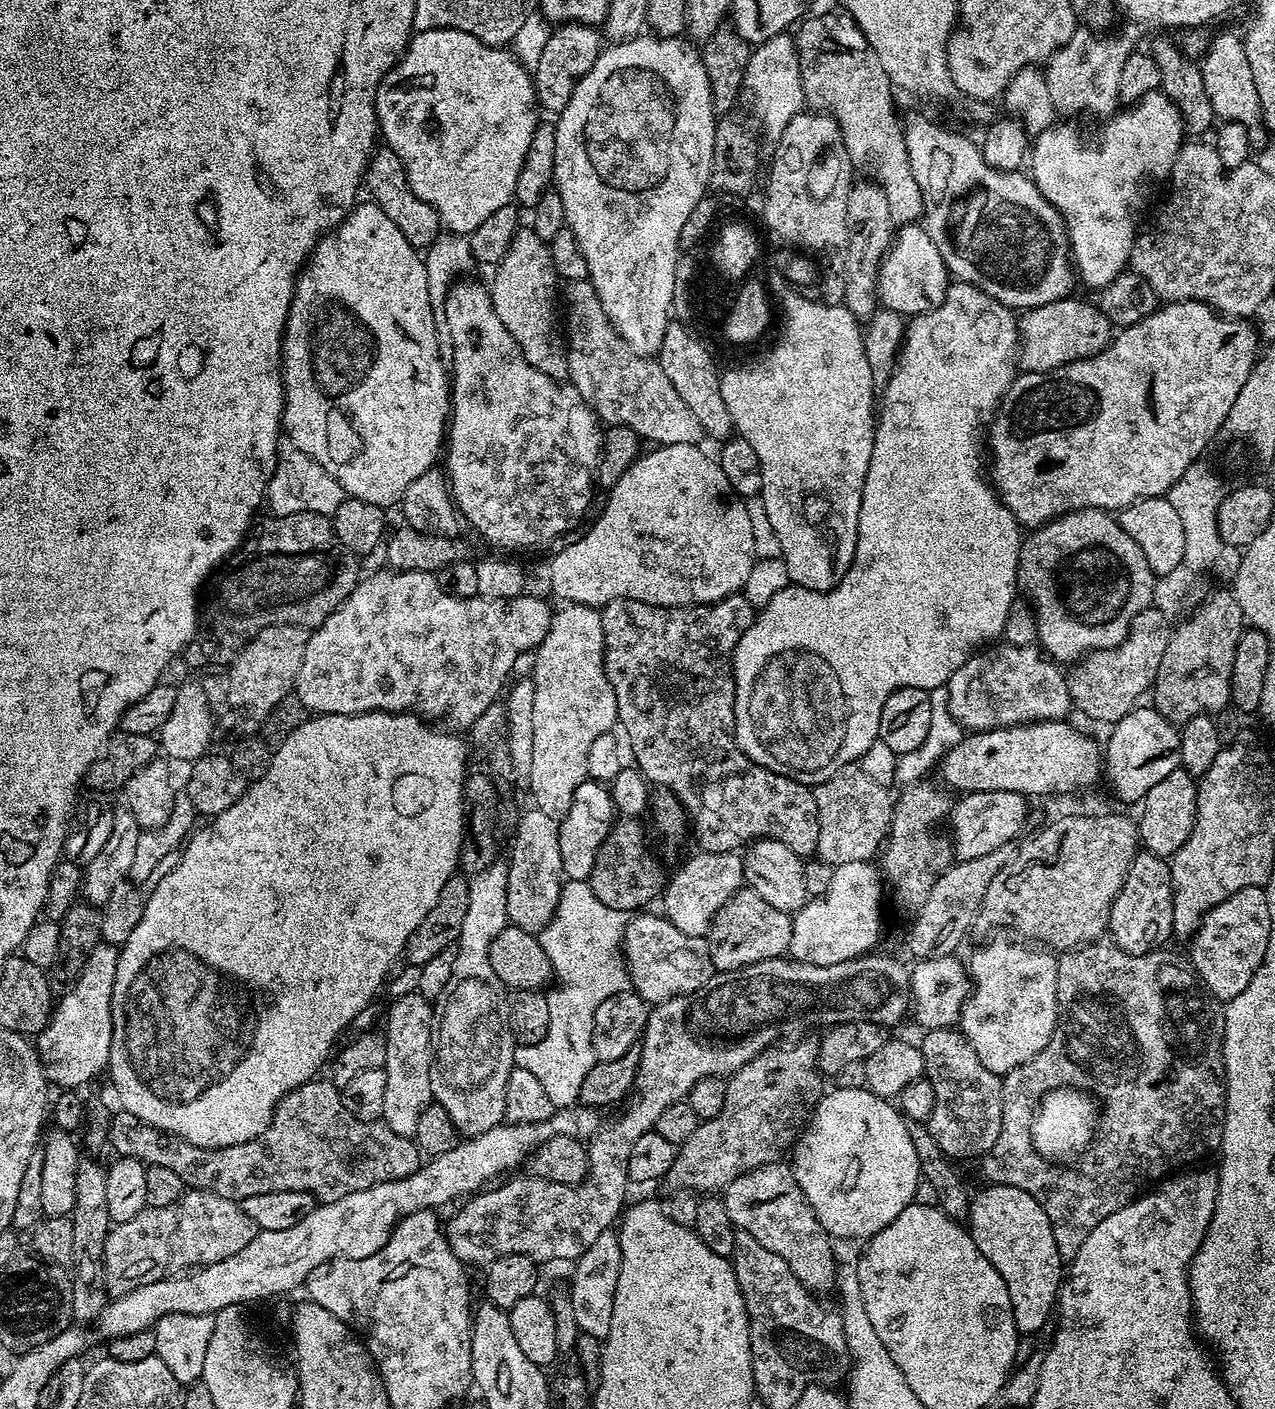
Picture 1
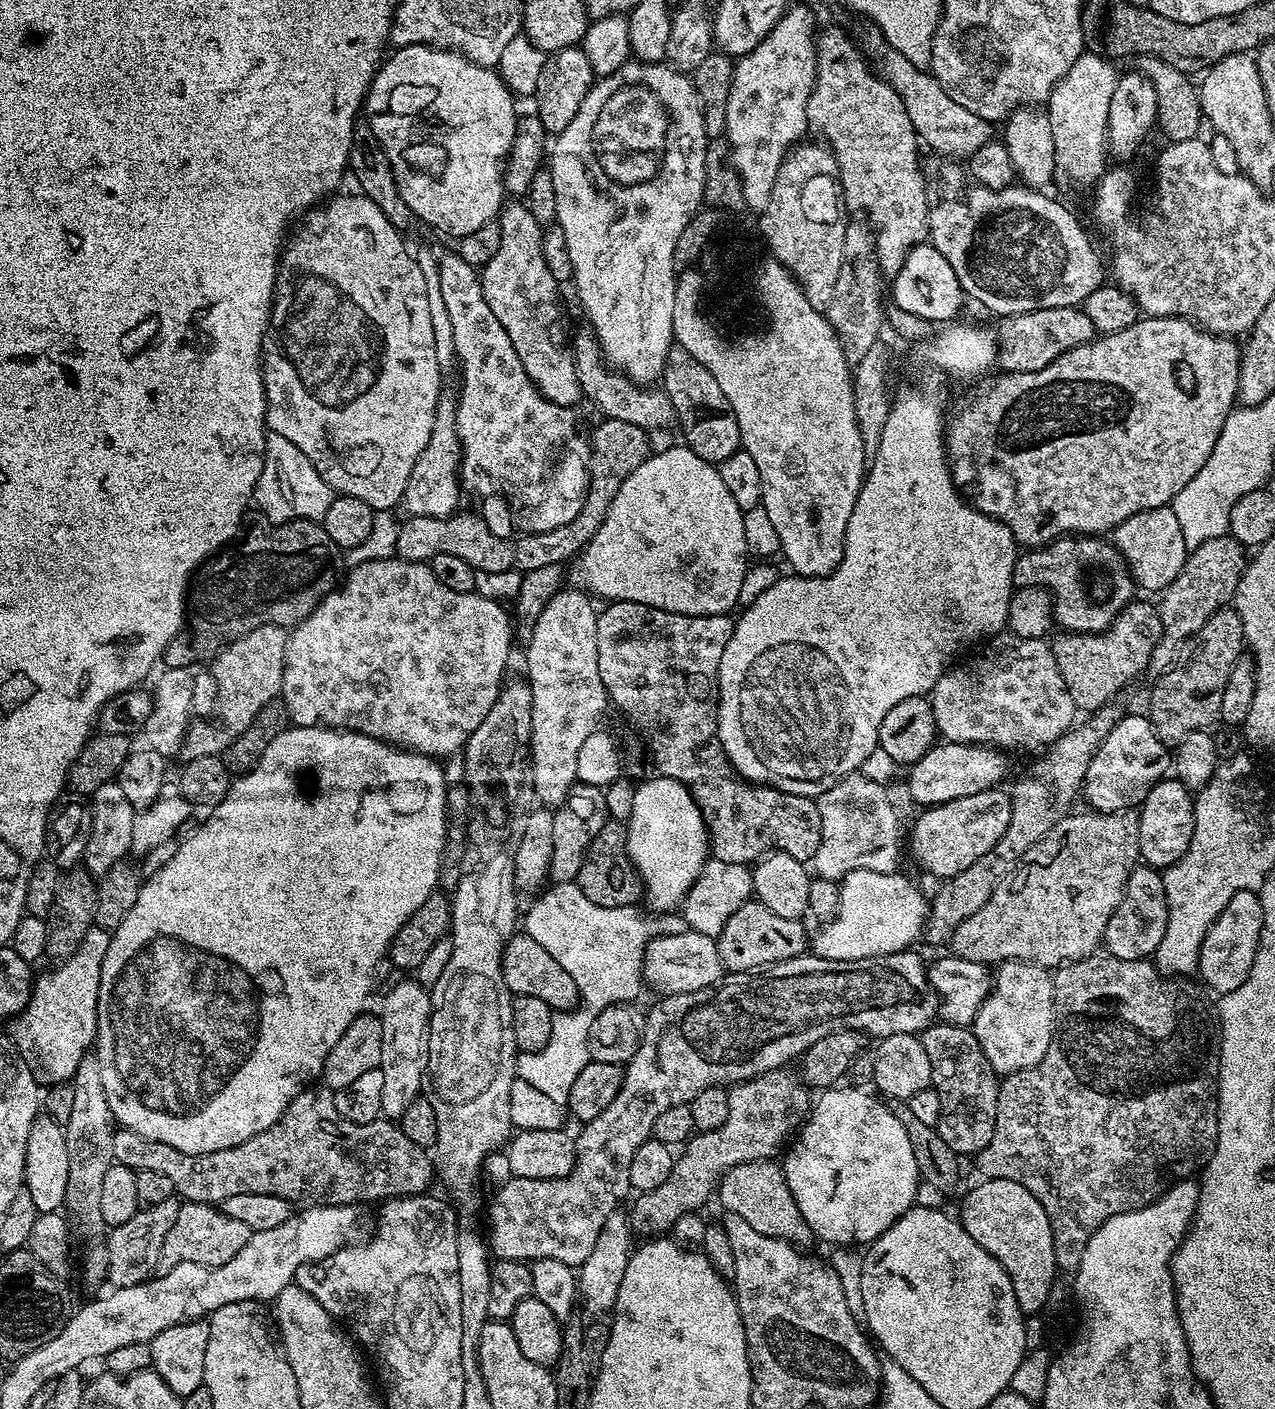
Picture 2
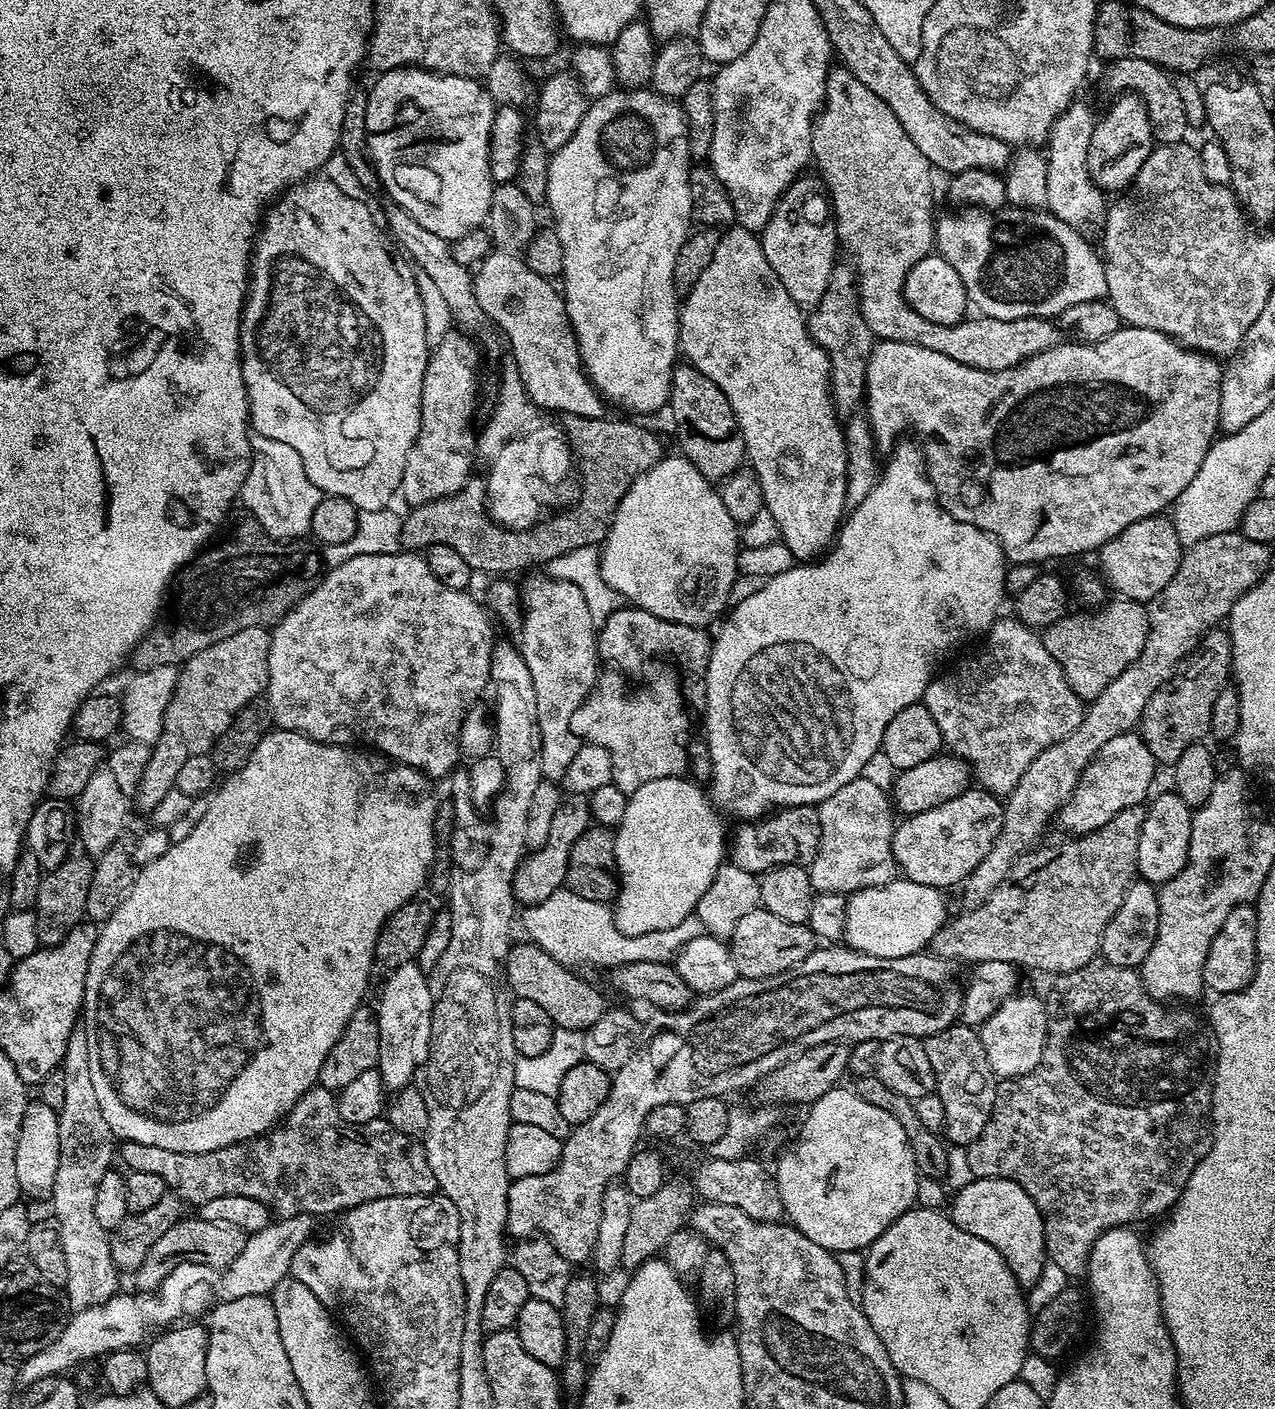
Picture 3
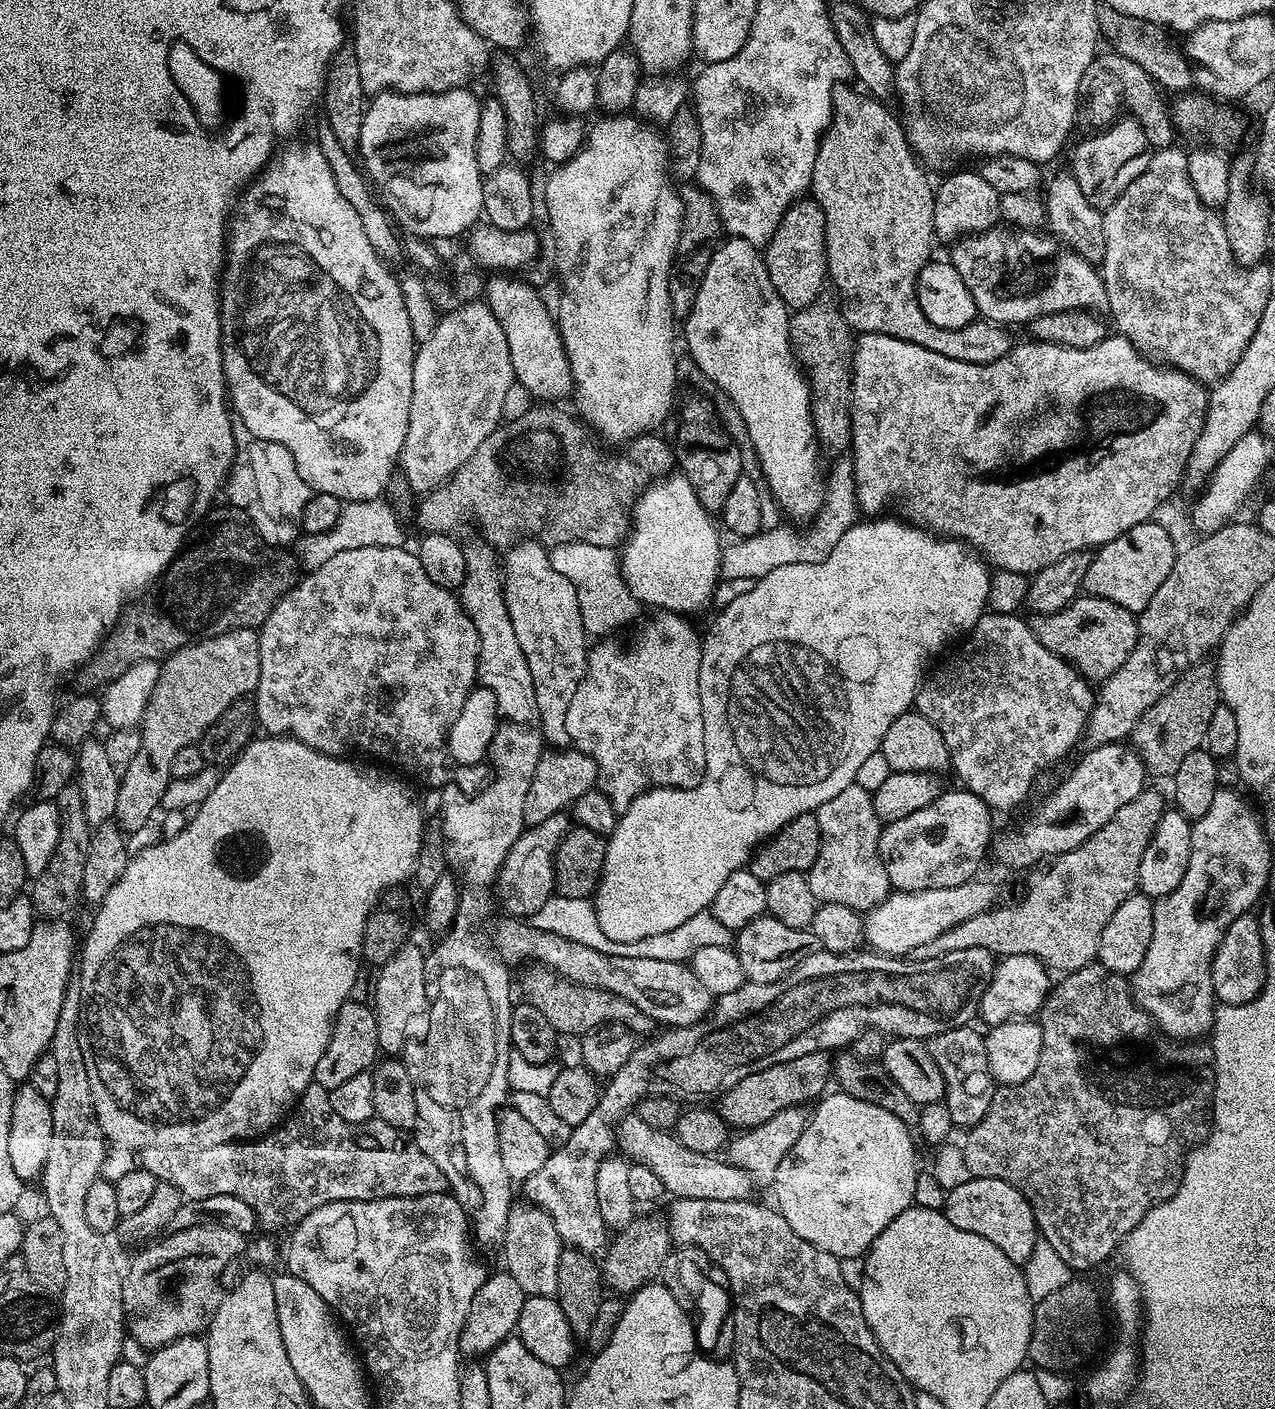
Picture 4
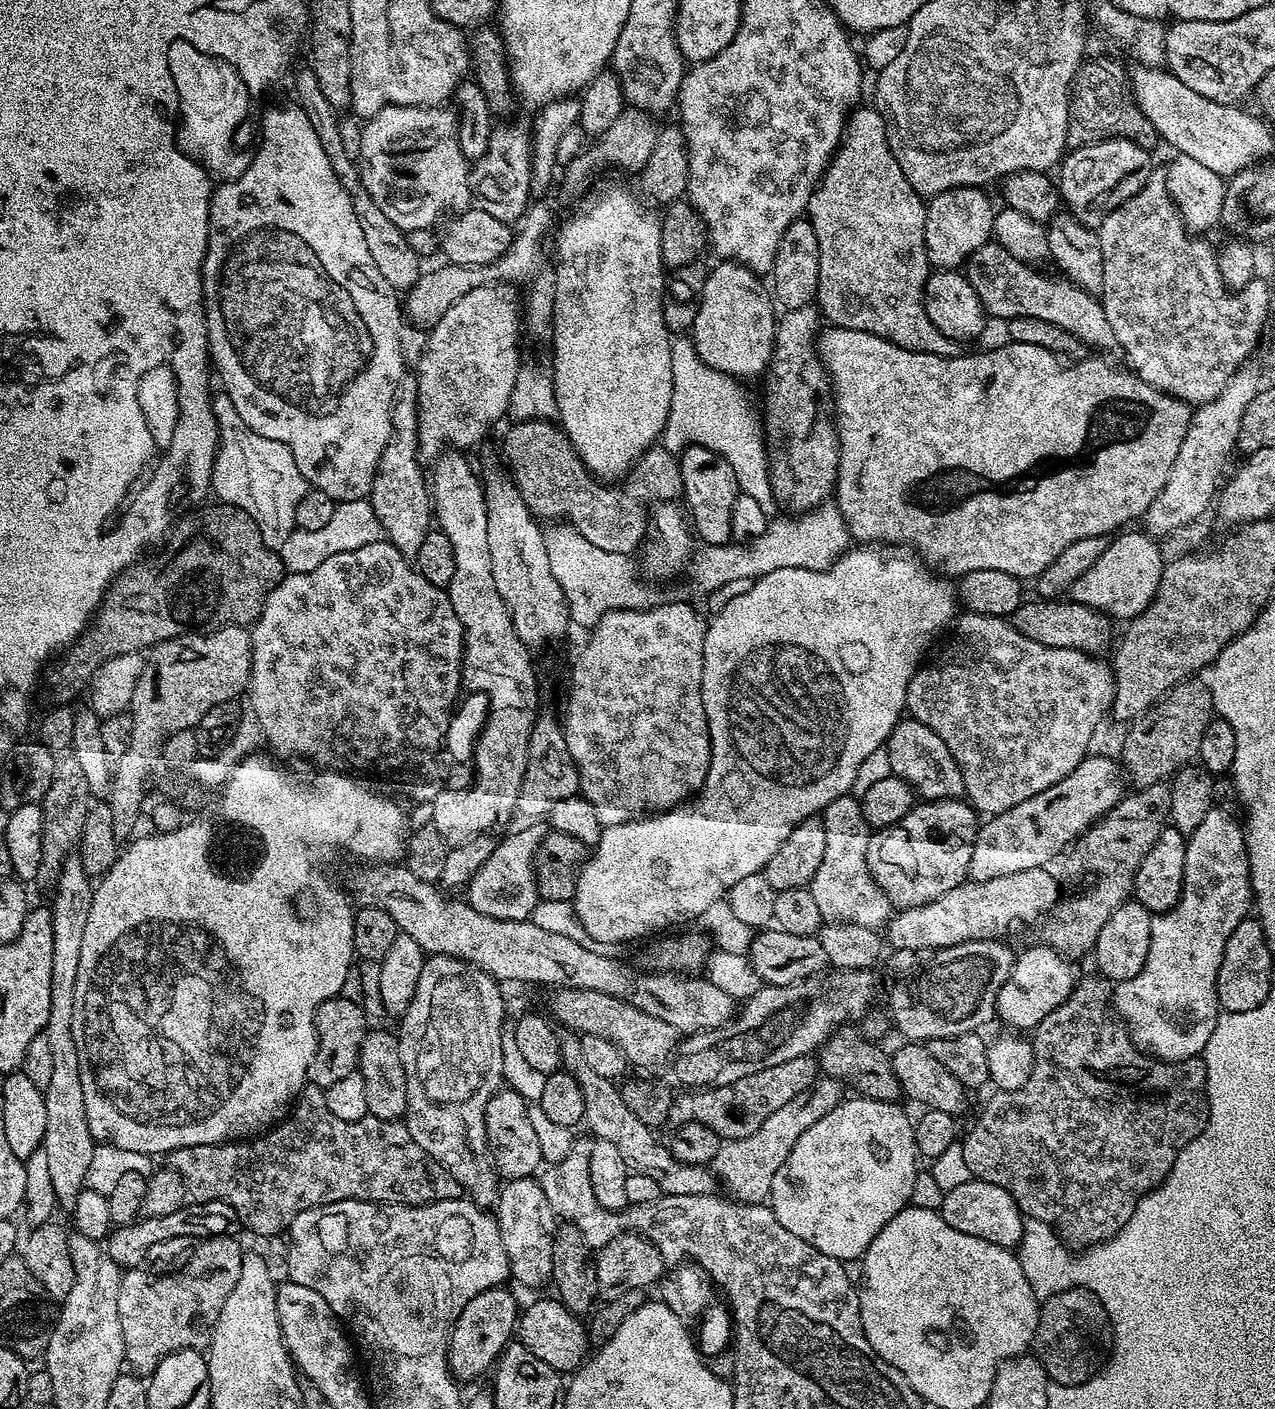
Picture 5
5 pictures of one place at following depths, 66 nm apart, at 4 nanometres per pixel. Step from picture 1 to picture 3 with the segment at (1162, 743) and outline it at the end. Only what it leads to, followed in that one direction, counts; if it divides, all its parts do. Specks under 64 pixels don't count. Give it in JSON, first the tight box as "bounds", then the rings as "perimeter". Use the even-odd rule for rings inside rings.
{"bounds":[1057,731,1154,836],"perimeter":[[[1131,731],[1110,738],[1082,772],[1074,794],[1057,812],[1057,827],[1070,836],[1086,834],[1104,826],[1122,810],[1141,805],[1151,793],[1154,770],[1153,755],[1139,733]],[[1064,812],[1068,812],[1068,824],[1064,824]]]}

